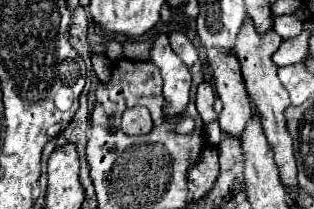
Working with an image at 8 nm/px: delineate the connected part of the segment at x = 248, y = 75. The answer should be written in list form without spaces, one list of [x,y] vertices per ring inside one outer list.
[[[247,18],[243,22],[239,34],[237,34],[237,40],[235,40],[235,56],[241,62],[241,72],[243,72],[243,80],[245,80],[249,98],[255,104],[255,108],[259,110],[265,136],[269,140],[269,146],[275,154],[275,162],[277,162],[279,172],[281,172],[281,182],[289,188],[297,188],[297,166],[295,166],[295,158],[293,158],[293,140],[287,132],[285,116],[283,116],[283,110],[291,102],[289,102],[287,90],[283,88],[283,84],[277,78],[277,66],[273,62],[273,54],[277,52],[281,40],[283,38],[275,30],[267,30],[265,34],[259,34],[257,28],[253,26],[253,20]]]

